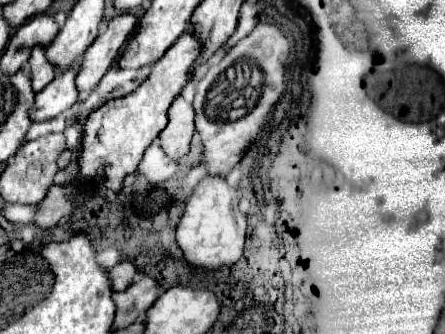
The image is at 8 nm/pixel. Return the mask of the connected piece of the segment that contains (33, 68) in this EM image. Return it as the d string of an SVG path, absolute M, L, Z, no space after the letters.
M36 46L32 50L28 66L30 66L30 80L32 80L32 90L34 92L40 92L56 76L56 70L54 70L52 64L48 64L42 46Z

